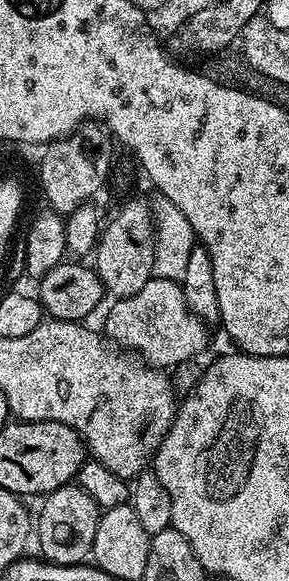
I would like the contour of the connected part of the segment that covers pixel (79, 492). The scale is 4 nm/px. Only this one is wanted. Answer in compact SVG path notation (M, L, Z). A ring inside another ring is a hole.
M66 485L55 489L40 500L41 512L35 515L35 539L41 542L40 554L50 563L81 565L90 558L95 529L101 520L102 508L84 489L76 485Z

